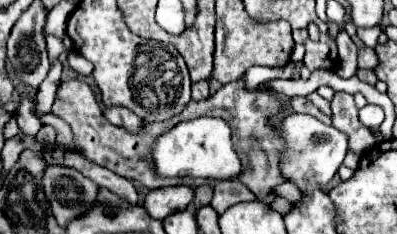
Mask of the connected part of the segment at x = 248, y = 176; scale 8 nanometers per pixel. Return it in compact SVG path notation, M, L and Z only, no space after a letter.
M242 76L236 82L224 84L218 92L214 92L204 102L192 100L180 116L172 118L172 122L182 122L182 120L206 116L208 110L214 110L214 108L224 108L234 118L234 140L236 140L234 150L242 162L242 172L234 180L240 180L244 186L248 186L256 194L258 200L264 200L266 196L270 196L274 192L276 186L286 182L282 172L280 172L280 158L284 152L284 140L280 140L278 130L270 126L270 120L274 120L276 116L282 114L282 102L264 86L258 86L256 90L248 90L244 76Z

